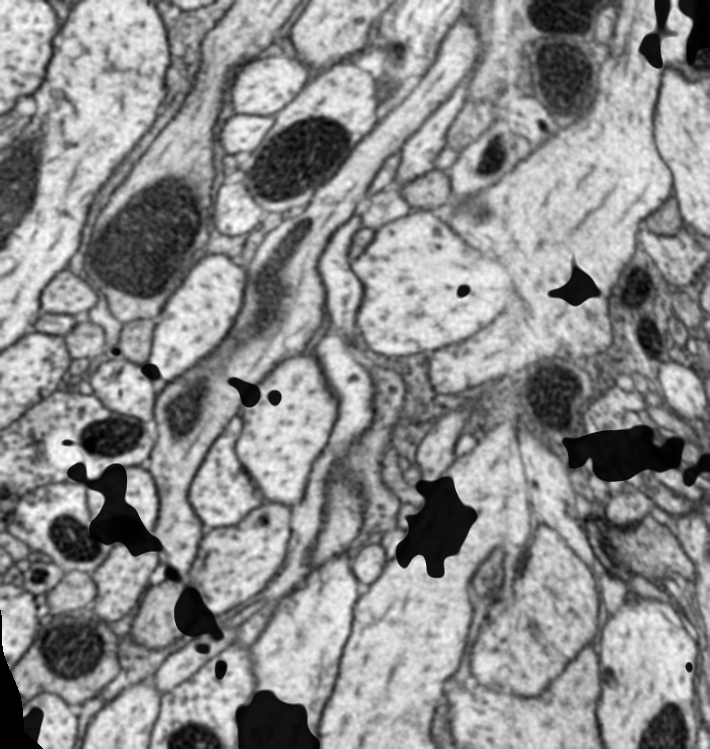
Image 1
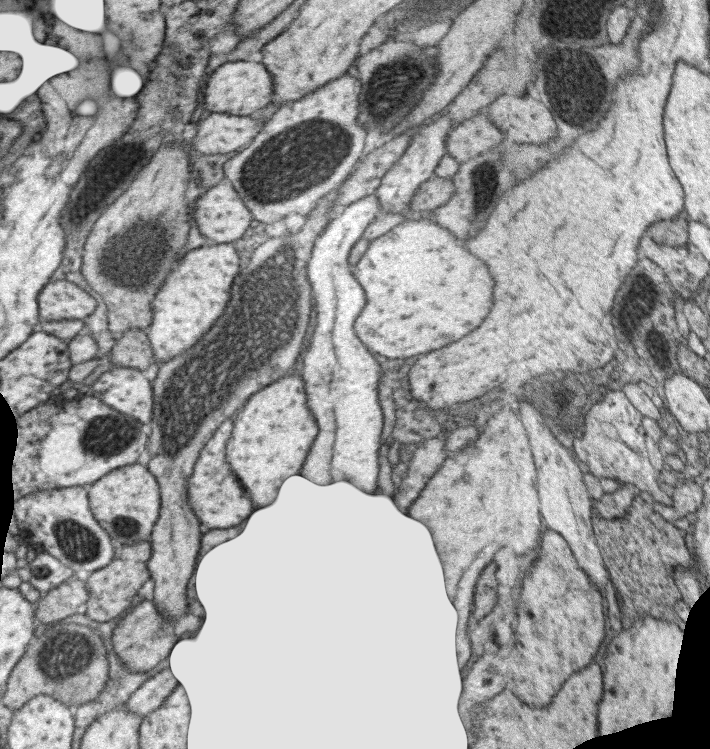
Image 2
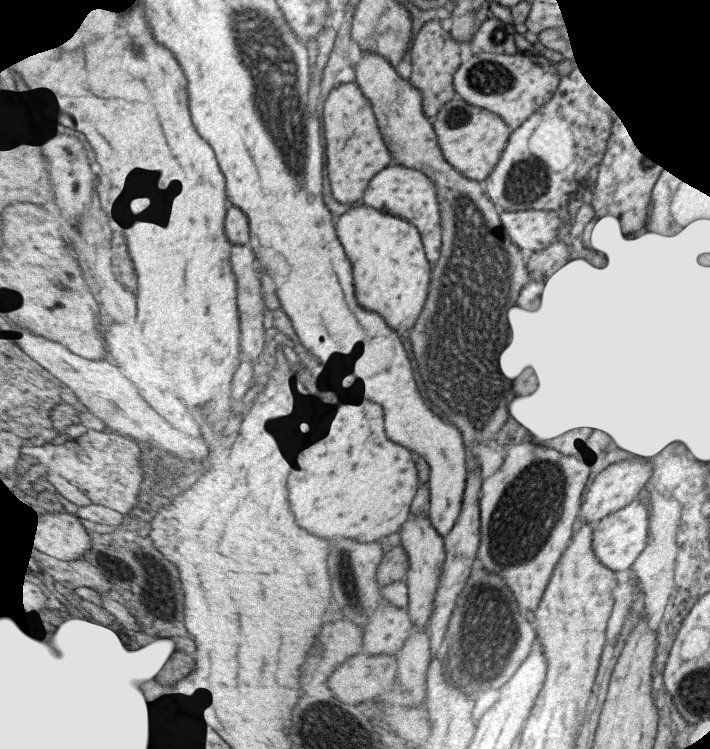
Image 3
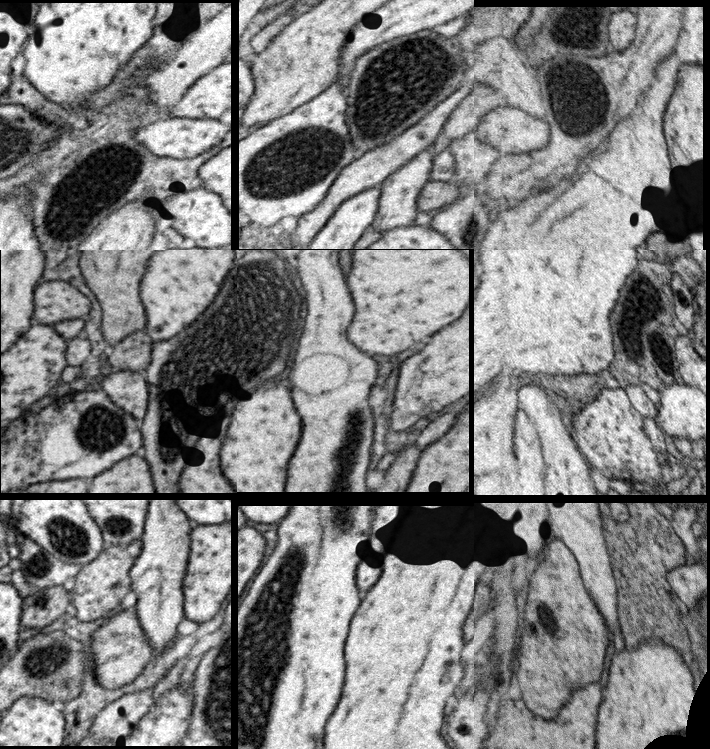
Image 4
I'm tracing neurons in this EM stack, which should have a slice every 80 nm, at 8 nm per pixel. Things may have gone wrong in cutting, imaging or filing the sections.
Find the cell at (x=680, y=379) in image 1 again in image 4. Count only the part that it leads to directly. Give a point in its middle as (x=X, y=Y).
(x=685, y=411)

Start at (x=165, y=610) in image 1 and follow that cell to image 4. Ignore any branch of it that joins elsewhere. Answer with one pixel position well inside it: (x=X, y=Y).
(x=119, y=649)

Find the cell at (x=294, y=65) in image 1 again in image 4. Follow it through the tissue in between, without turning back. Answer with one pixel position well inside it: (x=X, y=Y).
(x=224, y=87)

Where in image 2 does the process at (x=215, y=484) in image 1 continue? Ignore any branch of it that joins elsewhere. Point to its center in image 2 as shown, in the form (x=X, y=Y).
(x=214, y=496)

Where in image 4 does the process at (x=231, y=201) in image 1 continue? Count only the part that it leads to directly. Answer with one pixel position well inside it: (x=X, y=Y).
(x=198, y=215)

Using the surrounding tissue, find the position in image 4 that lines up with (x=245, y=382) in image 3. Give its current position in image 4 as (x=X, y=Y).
(x=445, y=424)

